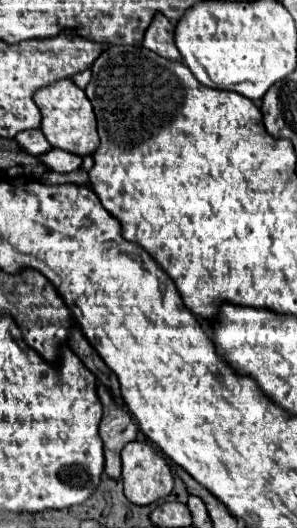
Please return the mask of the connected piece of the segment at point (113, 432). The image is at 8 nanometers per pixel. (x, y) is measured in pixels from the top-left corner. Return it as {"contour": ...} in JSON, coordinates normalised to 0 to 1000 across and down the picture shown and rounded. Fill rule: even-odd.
{"contour":[[[330,727],[330,750],[350,769],[350,788],[337,799],[337,830],[350,837],[350,864],[357,864],[350,894],[370,905],[397,909],[404,883],[411,883],[404,856],[431,837],[465,830],[471,807],[418,769],[384,761],[384,754],[377,754],[370,739],[357,739],[357,731]]]}

